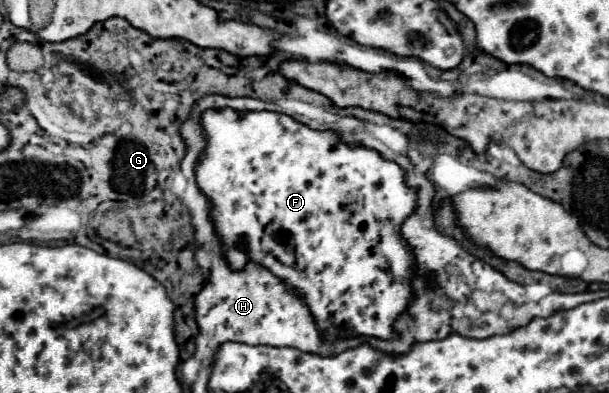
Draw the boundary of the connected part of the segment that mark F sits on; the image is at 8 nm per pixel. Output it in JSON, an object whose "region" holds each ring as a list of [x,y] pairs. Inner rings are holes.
{"region":[[[225,108],[225,110],[207,110],[207,112],[203,114],[203,132],[205,132],[205,136],[207,136],[207,148],[205,148],[205,152],[203,152],[201,162],[199,162],[197,168],[195,168],[195,176],[197,176],[197,184],[199,184],[201,192],[203,192],[203,194],[211,200],[211,204],[213,204],[213,210],[211,210],[213,222],[215,222],[215,228],[217,228],[217,232],[219,232],[219,236],[223,238],[225,258],[227,258],[229,266],[231,266],[233,270],[241,270],[247,260],[253,260],[253,258],[255,258],[253,262],[269,268],[269,270],[271,270],[275,276],[279,276],[289,288],[293,288],[295,294],[299,294],[299,296],[305,300],[305,304],[309,306],[309,310],[311,310],[313,316],[315,316],[317,326],[323,330],[323,334],[325,334],[327,340],[333,340],[333,338],[341,336],[341,334],[343,334],[341,330],[345,330],[345,328],[351,328],[355,334],[363,334],[363,336],[375,336],[375,338],[383,338],[383,340],[395,338],[397,334],[393,332],[393,322],[395,322],[395,318],[407,308],[407,302],[409,302],[409,288],[407,288],[405,282],[401,284],[401,280],[409,280],[410,277],[413,276],[415,263],[411,248],[409,248],[408,244],[402,239],[397,228],[403,223],[405,218],[415,210],[415,192],[405,186],[403,170],[401,170],[395,162],[389,162],[389,160],[381,158],[375,150],[369,150],[369,148],[349,148],[347,144],[343,144],[343,142],[337,138],[337,134],[333,134],[333,132],[315,132],[315,130],[311,130],[311,128],[295,122],[293,118],[289,118],[289,116],[285,116],[285,114],[277,114],[277,112],[247,112],[247,114],[239,114],[239,112],[233,112],[233,110],[229,110],[229,108]],[[269,222],[281,224],[281,228],[287,228],[287,230],[295,236],[297,246],[295,246],[295,264],[293,264],[293,266],[285,266],[281,260],[277,260],[275,256],[271,256],[271,254],[267,254],[267,252],[261,250],[263,228],[265,228]],[[241,238],[247,240],[245,252],[235,246]]]}

